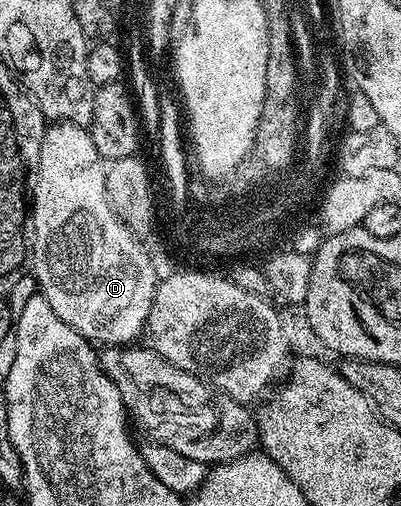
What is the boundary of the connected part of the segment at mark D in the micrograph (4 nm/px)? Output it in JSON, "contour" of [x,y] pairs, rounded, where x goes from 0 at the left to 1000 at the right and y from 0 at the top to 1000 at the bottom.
{"contour":[[[145,239],[122,245],[107,257],[100,273],[105,275],[100,279],[100,312],[90,318],[90,360],[82,366],[77,360],[75,366],[75,524],[80,516],[80,540],[90,545],[92,559],[100,561],[97,585],[110,587],[115,599],[125,599],[125,607],[135,607],[135,623],[145,623],[145,630],[155,630],[155,638],[175,638],[175,646],[185,646],[185,654],[195,654],[195,662],[204,662],[217,674],[232,678],[252,674],[247,680],[259,686],[317,684],[322,678],[337,676],[329,672],[347,658],[352,664],[362,656],[394,561],[389,532],[379,526],[367,496],[349,486],[347,472],[327,460],[332,455],[319,439],[302,435],[287,409],[279,407],[264,370],[264,318],[249,308],[244,291],[234,291],[227,261],[212,249],[187,247],[182,239]]]}

